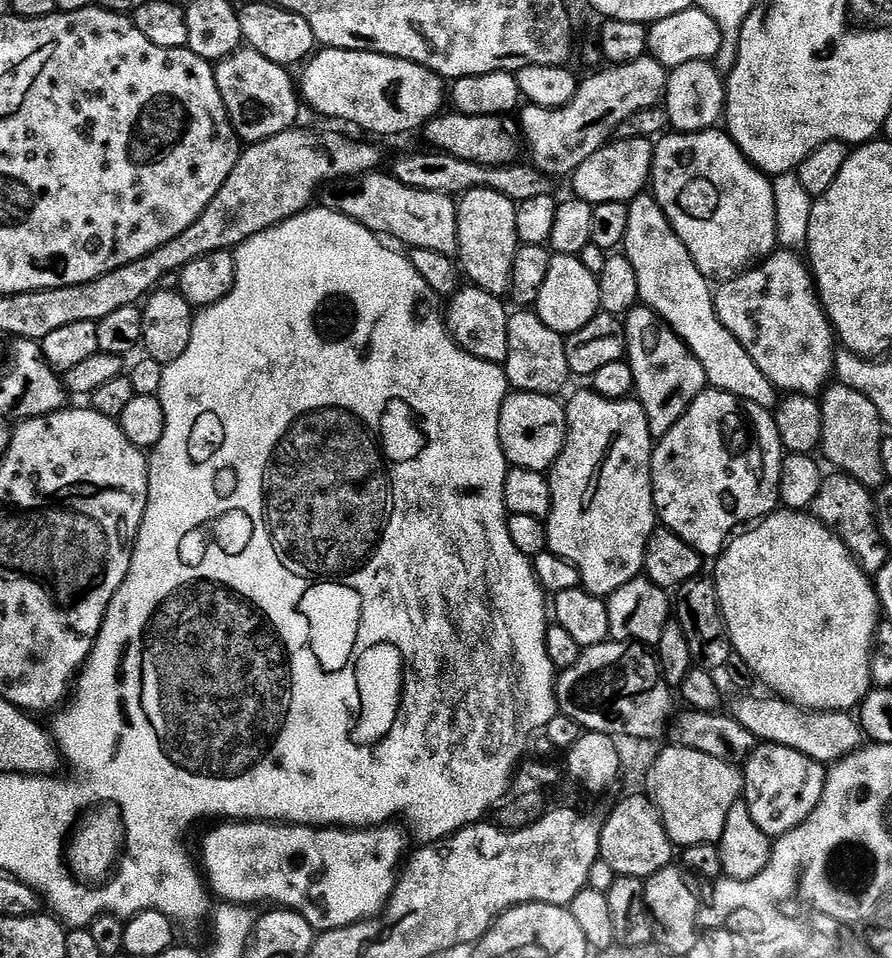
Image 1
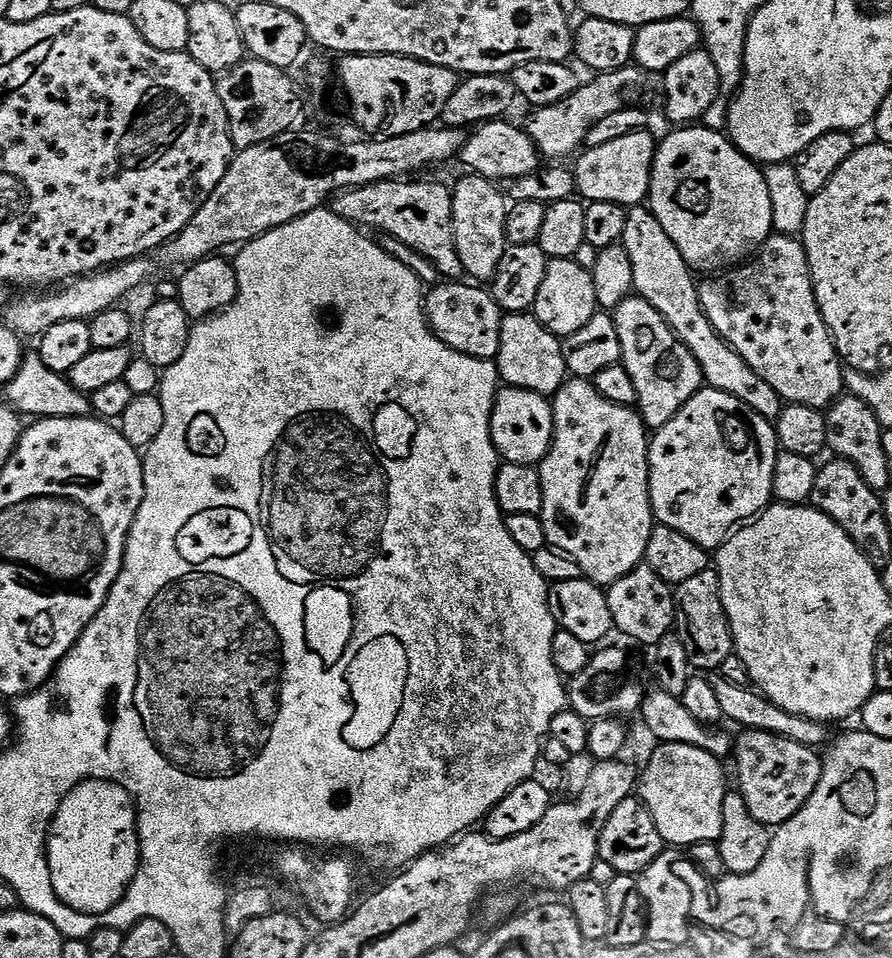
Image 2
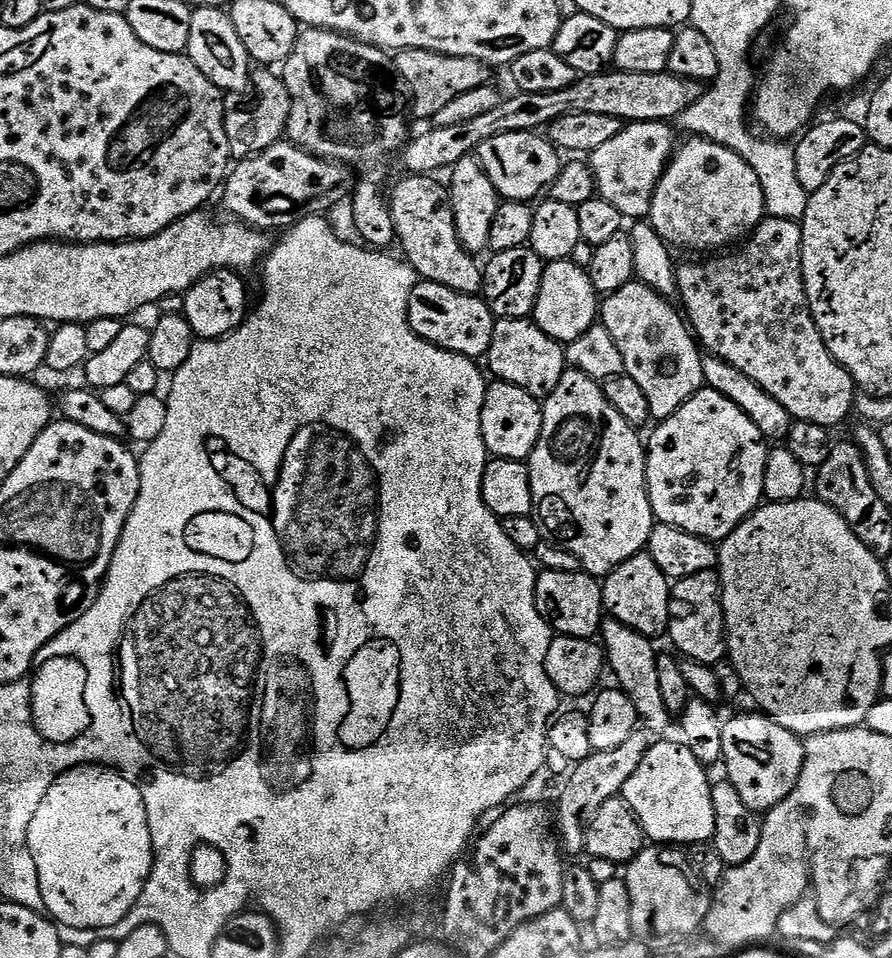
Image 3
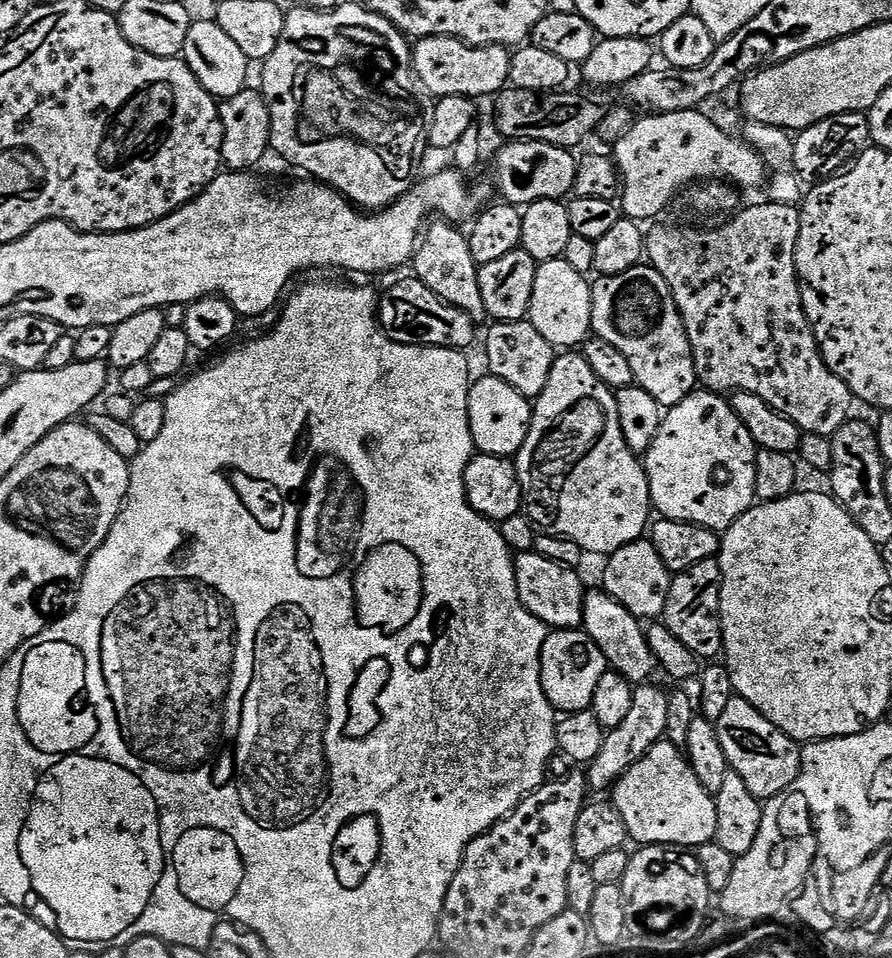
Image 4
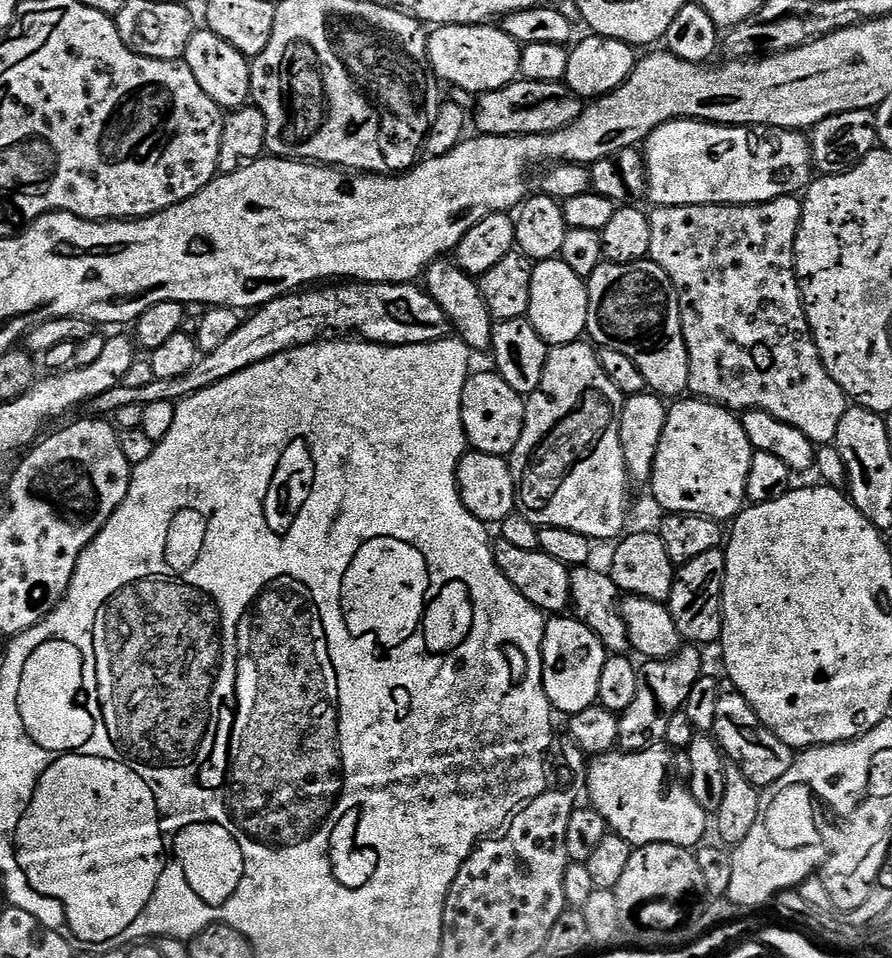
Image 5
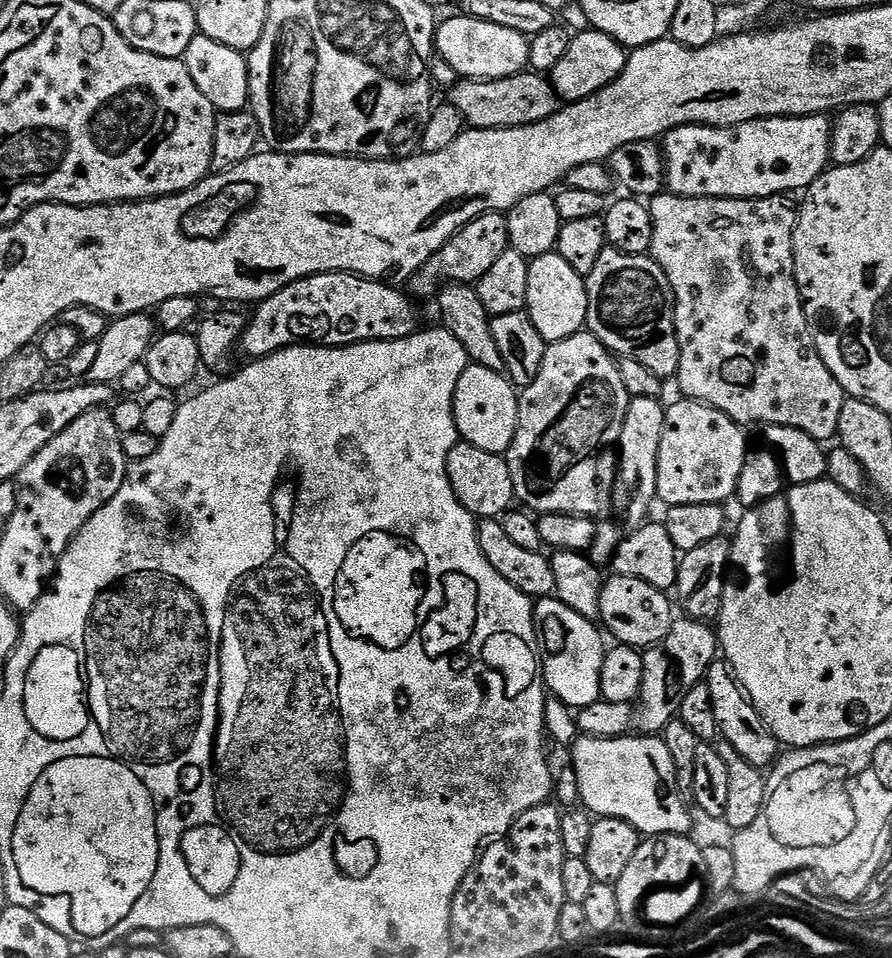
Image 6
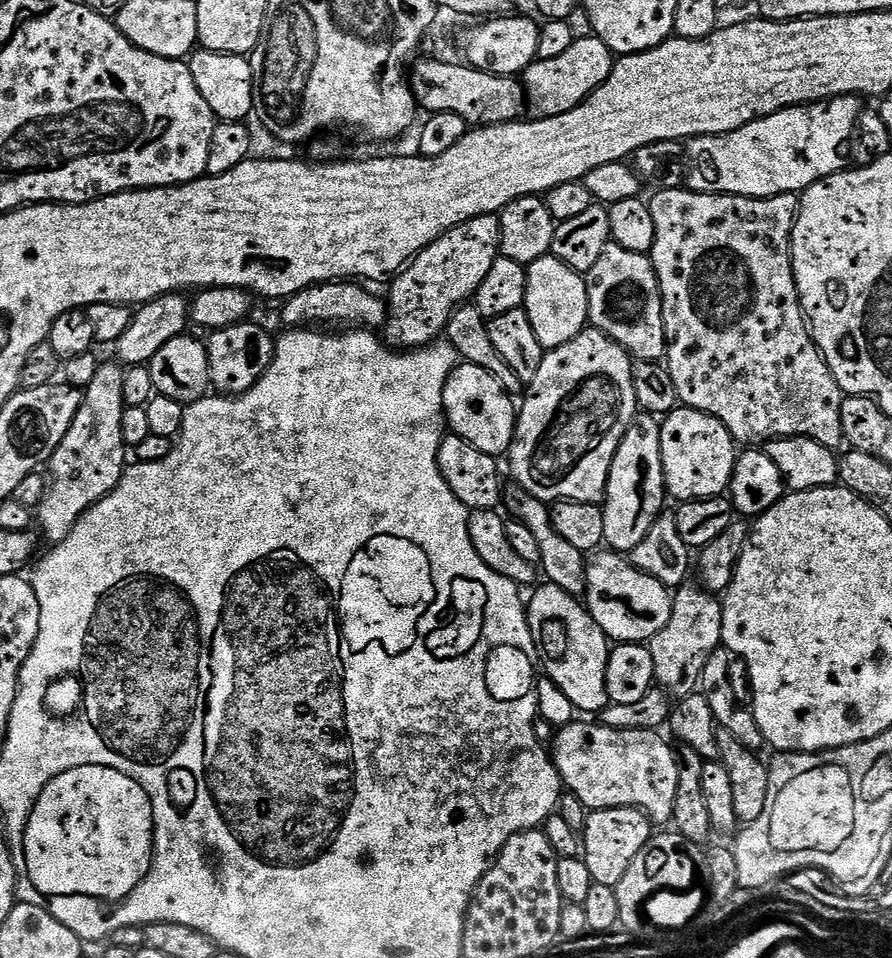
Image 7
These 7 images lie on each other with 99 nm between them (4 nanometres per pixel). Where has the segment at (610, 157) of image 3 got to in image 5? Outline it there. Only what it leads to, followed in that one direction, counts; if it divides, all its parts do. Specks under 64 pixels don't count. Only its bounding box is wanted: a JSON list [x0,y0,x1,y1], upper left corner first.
[642,120,814,208]

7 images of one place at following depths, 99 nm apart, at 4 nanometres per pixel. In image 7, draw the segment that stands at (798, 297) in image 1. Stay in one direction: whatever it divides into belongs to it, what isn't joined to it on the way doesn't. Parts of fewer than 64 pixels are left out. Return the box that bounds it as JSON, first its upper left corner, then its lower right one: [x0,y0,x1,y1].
[647,186,845,450]

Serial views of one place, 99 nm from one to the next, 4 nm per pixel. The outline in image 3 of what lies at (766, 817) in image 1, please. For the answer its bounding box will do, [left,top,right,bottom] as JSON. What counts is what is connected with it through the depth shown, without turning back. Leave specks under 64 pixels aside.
[722,710,804,814]

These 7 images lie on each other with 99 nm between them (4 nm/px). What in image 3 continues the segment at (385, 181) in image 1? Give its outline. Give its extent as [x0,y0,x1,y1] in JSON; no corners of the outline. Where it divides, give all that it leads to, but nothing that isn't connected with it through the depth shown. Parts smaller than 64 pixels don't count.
[387,174,484,295]

